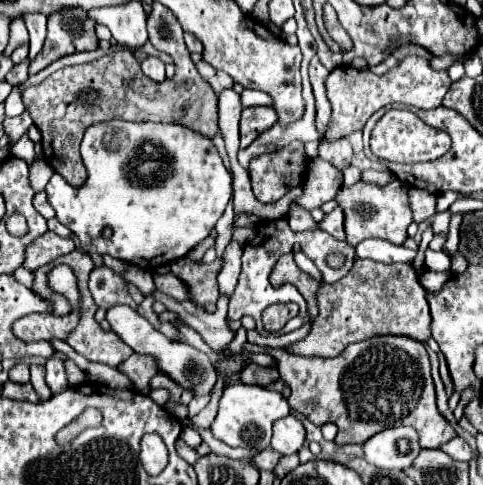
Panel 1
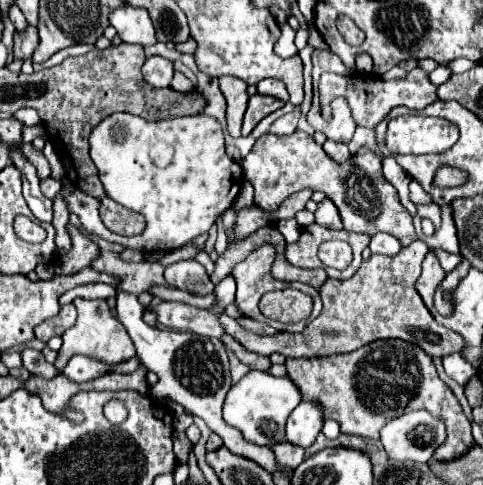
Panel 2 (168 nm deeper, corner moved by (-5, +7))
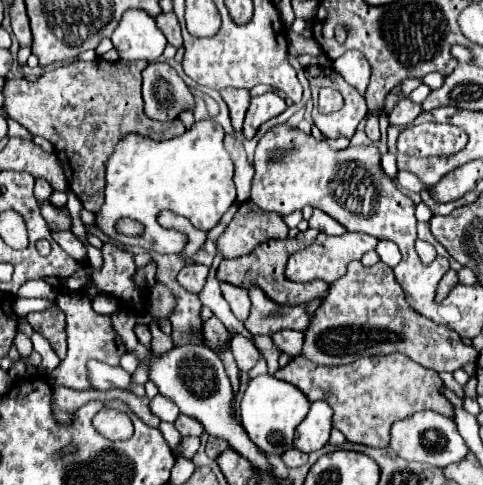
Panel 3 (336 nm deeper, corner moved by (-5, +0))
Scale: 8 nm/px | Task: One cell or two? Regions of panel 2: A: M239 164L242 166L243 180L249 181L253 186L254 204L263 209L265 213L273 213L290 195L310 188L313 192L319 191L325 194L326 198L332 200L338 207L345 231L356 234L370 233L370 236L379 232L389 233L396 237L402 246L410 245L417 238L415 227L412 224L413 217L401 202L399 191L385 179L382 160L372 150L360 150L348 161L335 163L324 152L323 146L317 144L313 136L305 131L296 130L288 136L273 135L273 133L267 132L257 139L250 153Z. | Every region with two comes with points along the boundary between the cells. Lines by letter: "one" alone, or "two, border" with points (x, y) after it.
A: one

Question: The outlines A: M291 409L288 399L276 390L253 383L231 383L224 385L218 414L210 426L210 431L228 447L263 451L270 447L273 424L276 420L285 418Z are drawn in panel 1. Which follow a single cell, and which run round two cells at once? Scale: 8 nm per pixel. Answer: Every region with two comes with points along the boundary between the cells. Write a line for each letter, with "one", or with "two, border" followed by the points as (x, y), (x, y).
A: one

